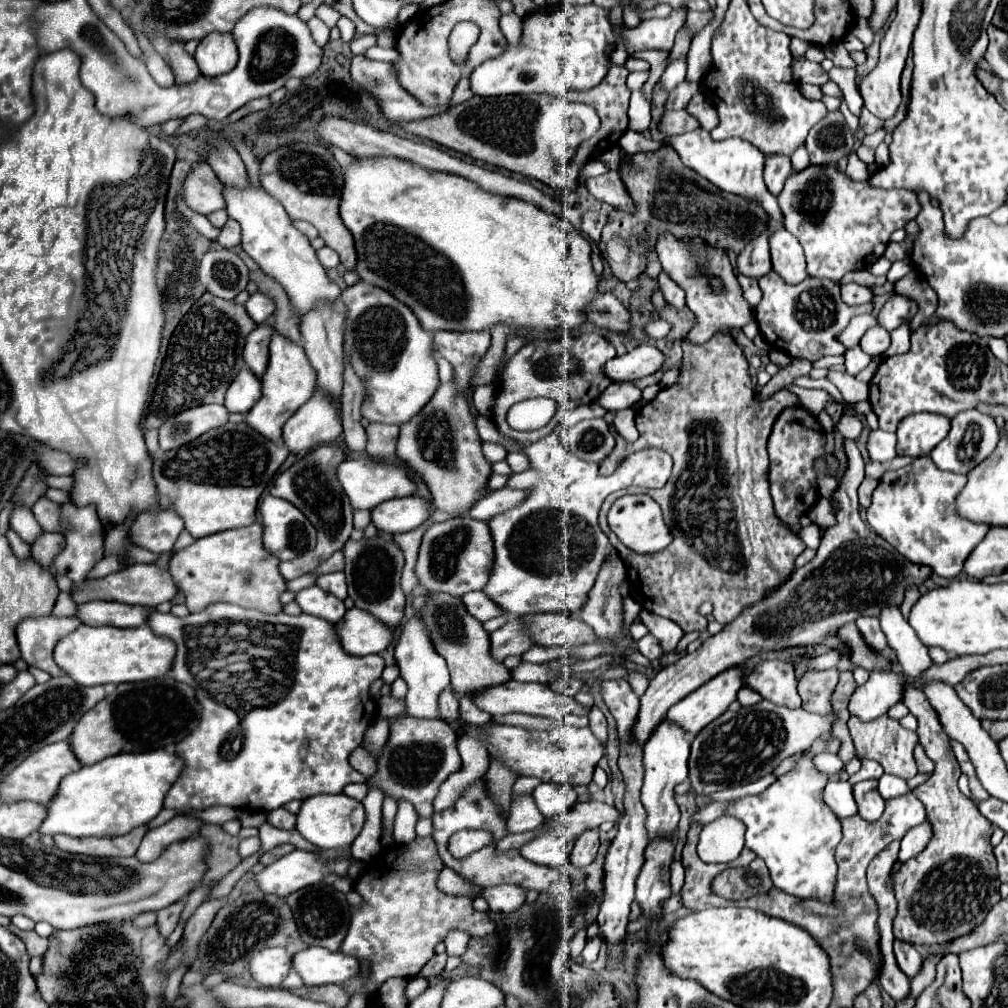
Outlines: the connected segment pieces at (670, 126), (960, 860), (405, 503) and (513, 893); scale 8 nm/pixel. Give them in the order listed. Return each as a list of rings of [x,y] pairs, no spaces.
[[[673,110],[673,112],[665,112],[661,116],[657,128],[659,128],[659,132],[673,136],[673,134],[685,134],[685,132],[699,128],[699,122],[685,110],[677,110],[677,112]]]
[[[913,686],[905,688],[903,704],[917,718],[919,742],[923,744],[925,754],[935,762],[931,778],[913,790],[913,794],[923,802],[927,810],[927,820],[933,826],[933,836],[931,842],[927,842],[925,850],[915,858],[903,862],[895,874],[895,896],[899,910],[893,922],[893,934],[897,940],[915,946],[933,946],[965,936],[975,926],[979,926],[995,902],[1001,900],[1001,882],[997,878],[997,862],[989,844],[993,828],[981,816],[977,804],[971,798],[963,796],[957,788],[961,770],[955,756],[951,754],[947,734],[935,718],[935,710],[931,710],[931,704],[927,698],[923,698],[923,692],[915,690]]]
[[[405,496],[375,506],[375,510],[371,510],[371,524],[379,532],[403,534],[423,524],[427,516],[429,516],[429,506],[425,500],[417,496]]]
[[[499,884],[483,888],[481,896],[487,900],[491,912],[513,912],[525,902],[527,890],[519,884]]]

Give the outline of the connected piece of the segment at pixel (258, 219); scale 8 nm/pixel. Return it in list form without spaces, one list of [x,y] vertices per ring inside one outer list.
[[[225,186],[225,202],[229,216],[241,224],[243,250],[261,266],[265,274],[275,278],[285,288],[299,316],[311,310],[321,298],[337,300],[341,296],[341,288],[329,282],[325,268],[315,258],[315,250],[311,248],[309,240],[299,230],[295,230],[287,212],[283,206],[279,206],[279,202],[275,202],[275,198],[271,198],[265,190],[253,186],[247,190]]]

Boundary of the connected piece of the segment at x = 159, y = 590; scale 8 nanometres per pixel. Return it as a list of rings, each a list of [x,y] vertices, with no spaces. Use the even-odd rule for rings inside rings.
[[[131,564],[129,568],[123,568],[115,574],[109,574],[107,578],[101,580],[87,580],[79,592],[73,594],[73,600],[77,604],[87,602],[87,600],[119,600],[125,604],[135,604],[135,606],[149,606],[155,608],[161,602],[171,602],[177,594],[177,584],[171,578],[171,574],[157,566],[157,564]]]

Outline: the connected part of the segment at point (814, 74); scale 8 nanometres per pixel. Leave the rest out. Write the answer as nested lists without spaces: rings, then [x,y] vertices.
[[[795,58],[793,62],[793,74],[795,74],[795,82],[799,84],[817,84],[823,86],[829,82],[829,74],[821,68],[821,64],[811,62],[807,58]]]

